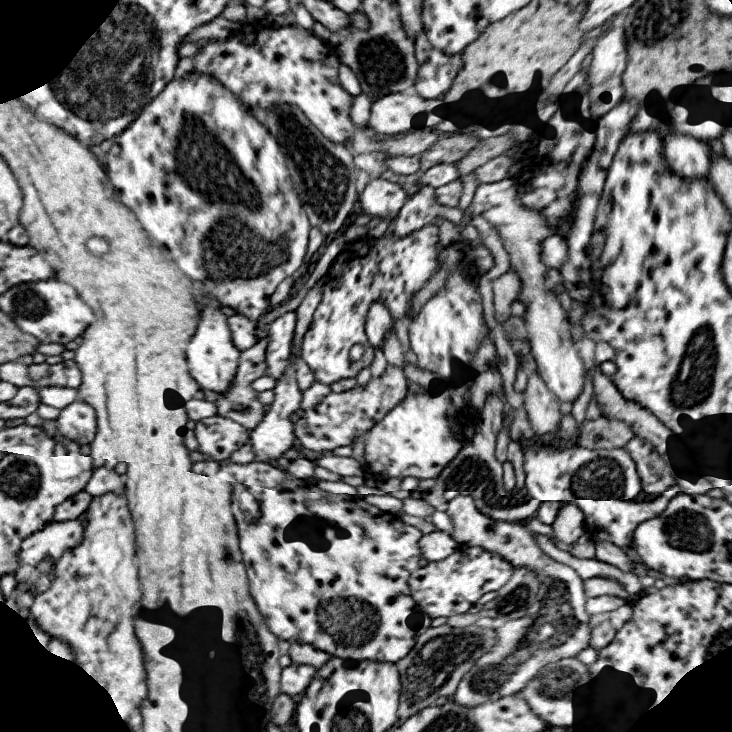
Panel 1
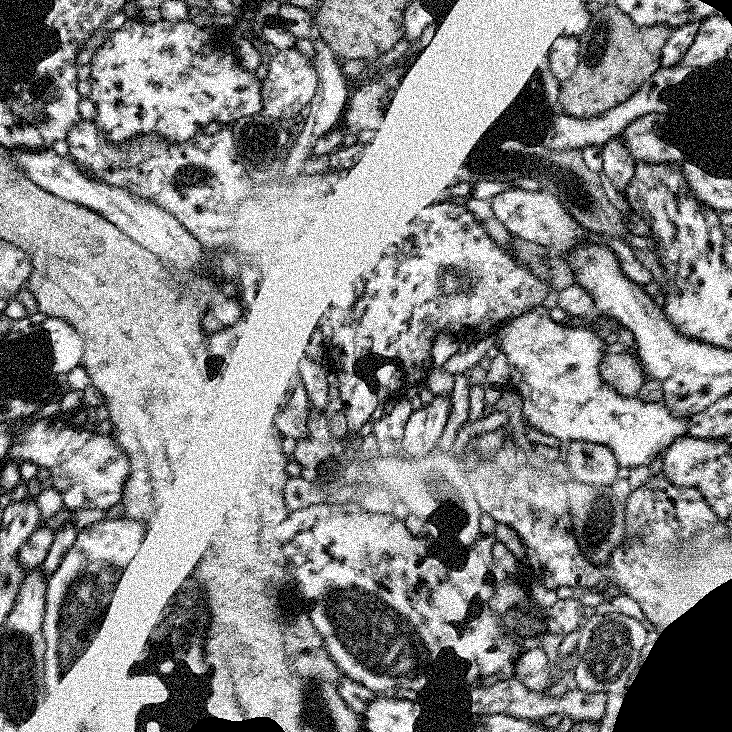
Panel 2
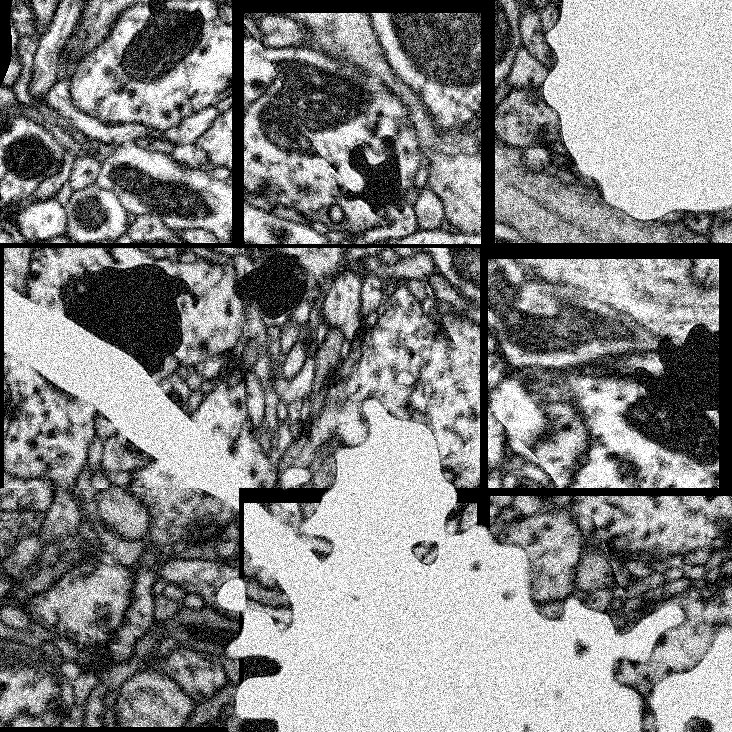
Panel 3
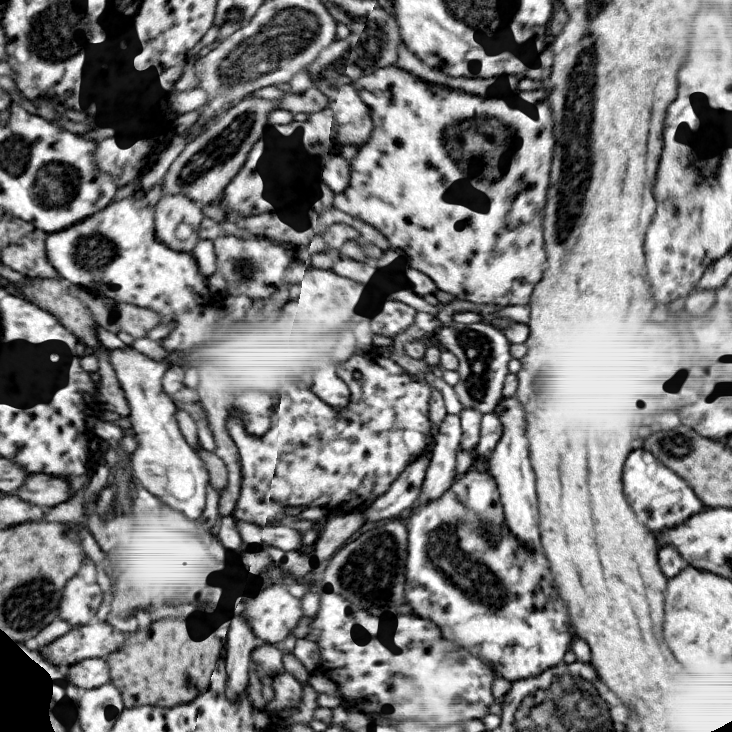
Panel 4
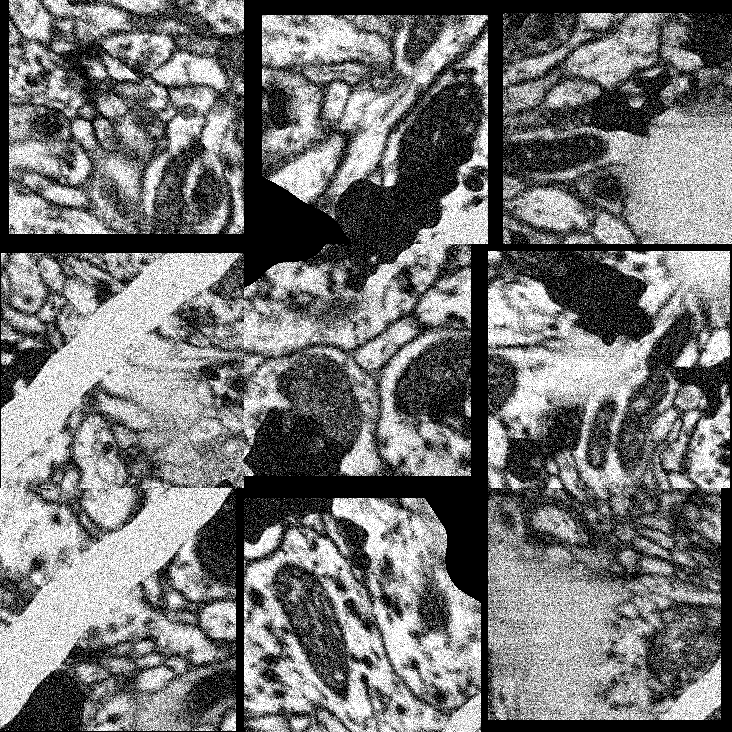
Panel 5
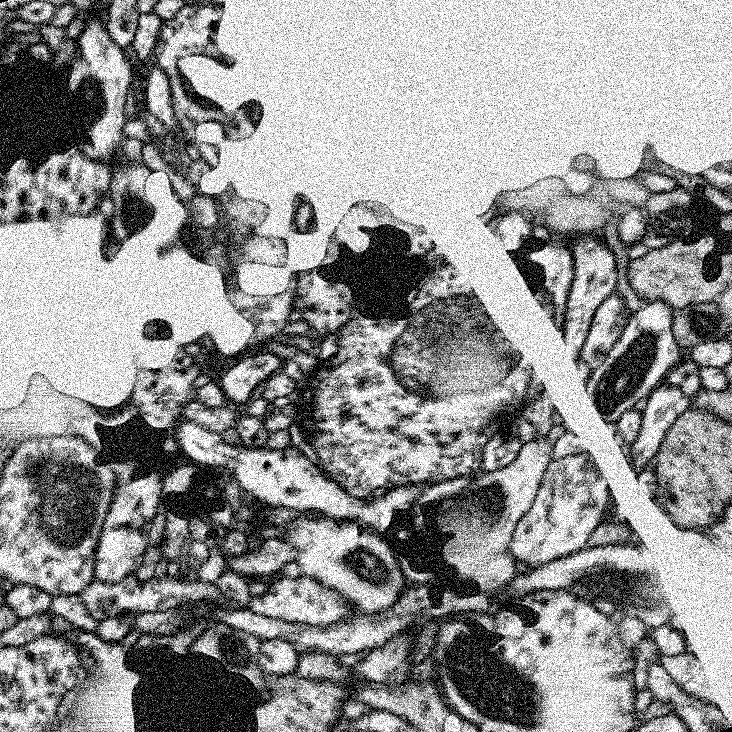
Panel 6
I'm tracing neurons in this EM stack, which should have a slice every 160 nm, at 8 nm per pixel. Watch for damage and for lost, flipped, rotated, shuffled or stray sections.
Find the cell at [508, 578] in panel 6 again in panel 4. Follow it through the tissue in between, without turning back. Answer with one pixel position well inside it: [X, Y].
[440, 471]

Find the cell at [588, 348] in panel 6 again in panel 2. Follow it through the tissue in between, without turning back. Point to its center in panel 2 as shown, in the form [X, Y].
[539, 217]

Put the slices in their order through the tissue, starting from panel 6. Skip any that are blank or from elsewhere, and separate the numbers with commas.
6, 5, 3, 2, 4, 1

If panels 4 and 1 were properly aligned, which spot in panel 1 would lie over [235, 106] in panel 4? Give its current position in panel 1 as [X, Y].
[536, 603]

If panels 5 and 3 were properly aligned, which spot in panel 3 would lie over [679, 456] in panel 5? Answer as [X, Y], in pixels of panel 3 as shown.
[213, 276]

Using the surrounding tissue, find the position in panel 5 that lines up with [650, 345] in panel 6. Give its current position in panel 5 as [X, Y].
[570, 157]

